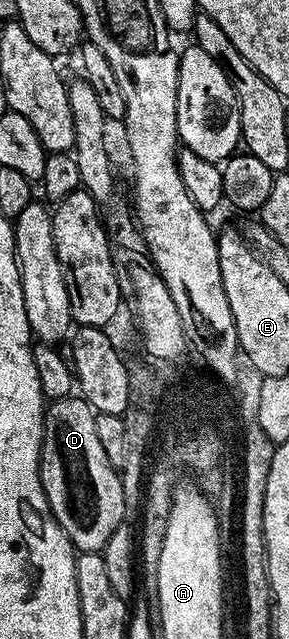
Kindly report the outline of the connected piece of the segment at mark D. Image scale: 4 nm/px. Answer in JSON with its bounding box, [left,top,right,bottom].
[39,395,127,553]

